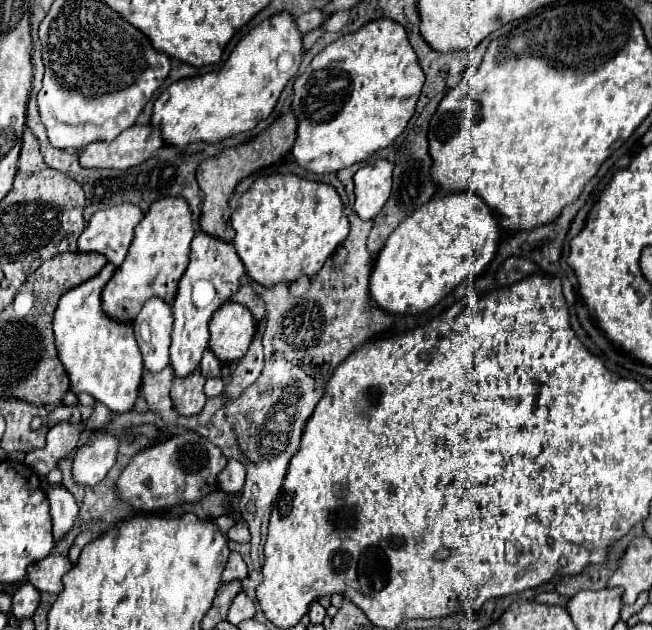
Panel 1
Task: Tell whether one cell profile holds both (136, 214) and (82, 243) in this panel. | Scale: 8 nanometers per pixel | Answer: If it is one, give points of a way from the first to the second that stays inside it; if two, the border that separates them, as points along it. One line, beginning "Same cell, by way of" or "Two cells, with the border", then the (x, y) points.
Same cell, by way of (84, 236)

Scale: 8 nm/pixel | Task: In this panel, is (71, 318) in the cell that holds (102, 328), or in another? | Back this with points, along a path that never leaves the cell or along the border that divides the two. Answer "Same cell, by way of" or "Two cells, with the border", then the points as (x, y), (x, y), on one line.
Same cell, by way of (96, 320)

